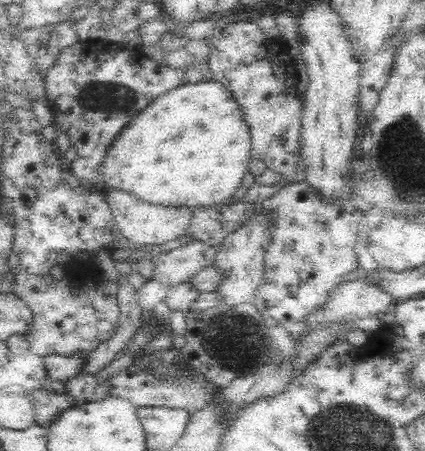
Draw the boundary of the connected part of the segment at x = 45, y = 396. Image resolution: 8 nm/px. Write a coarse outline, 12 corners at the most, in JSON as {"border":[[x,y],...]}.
{"border":[[64,390],[26,392],[35,411],[34,424],[46,427],[62,412],[90,399]]}

